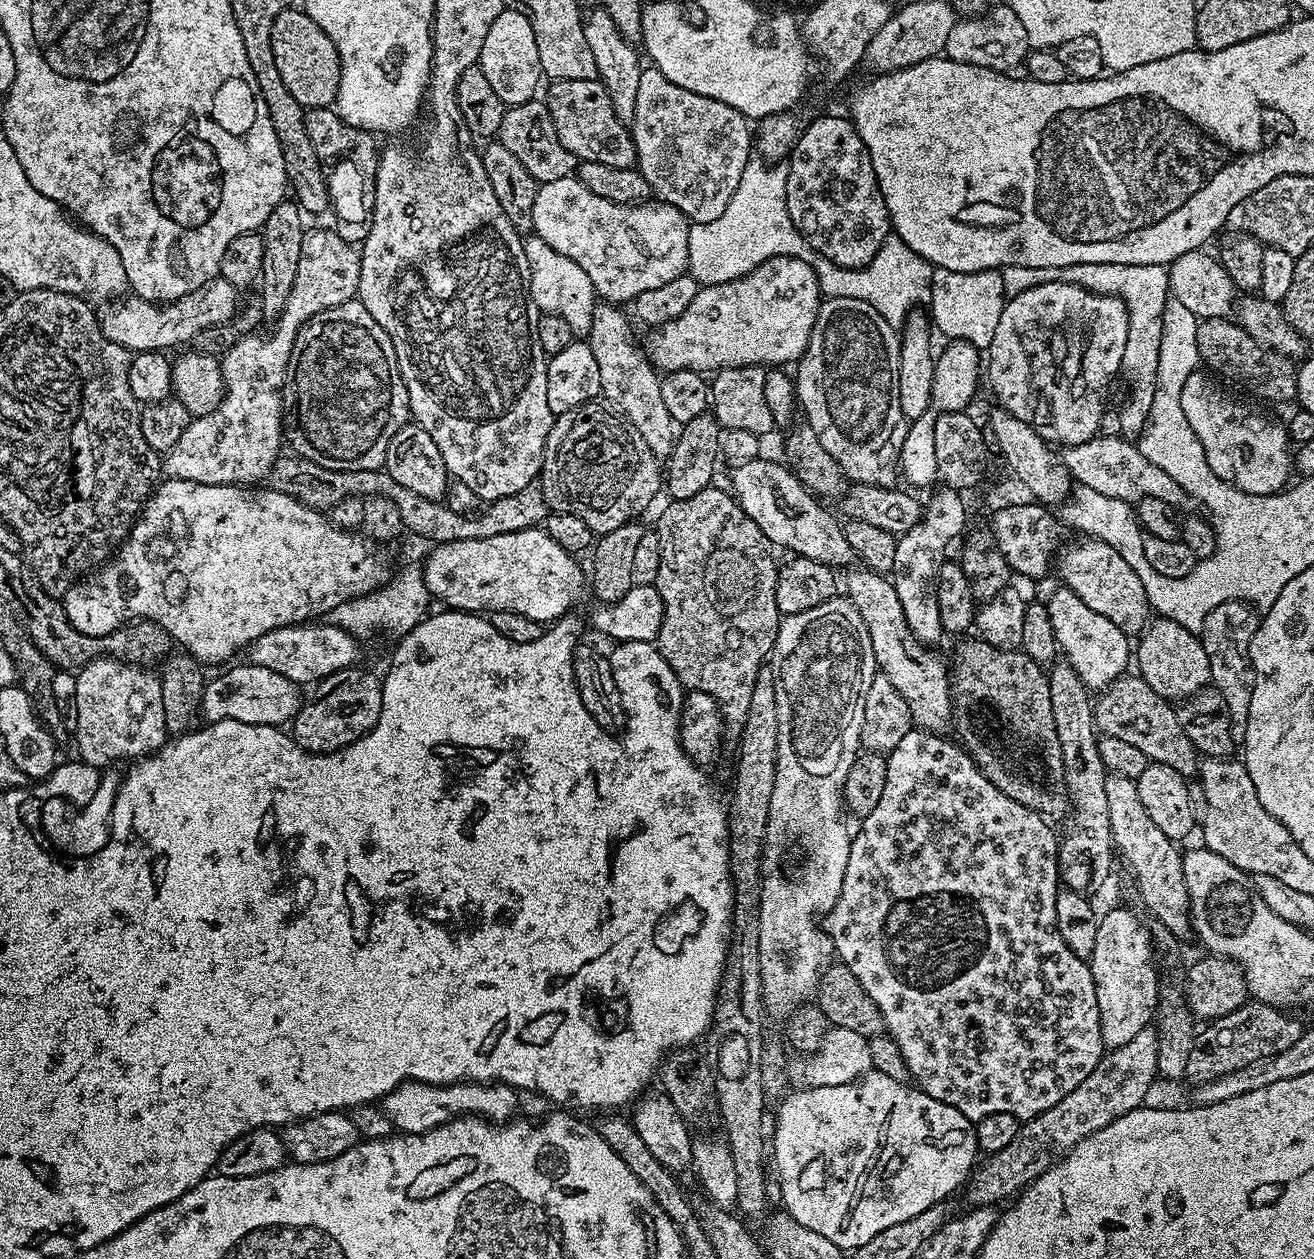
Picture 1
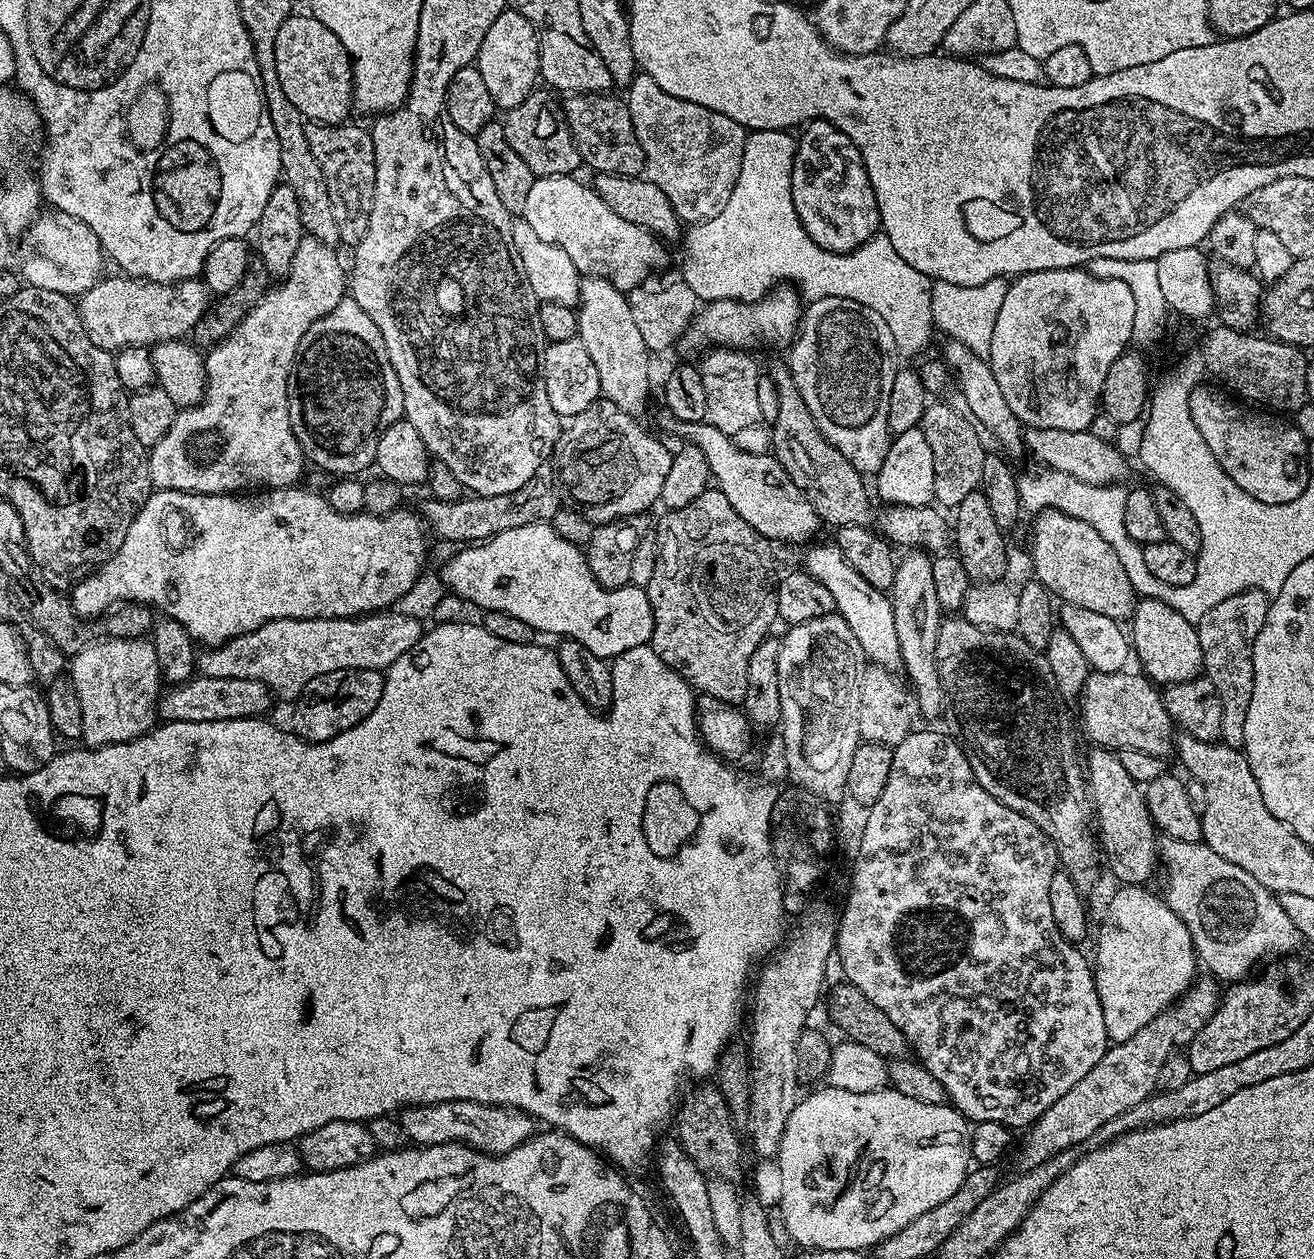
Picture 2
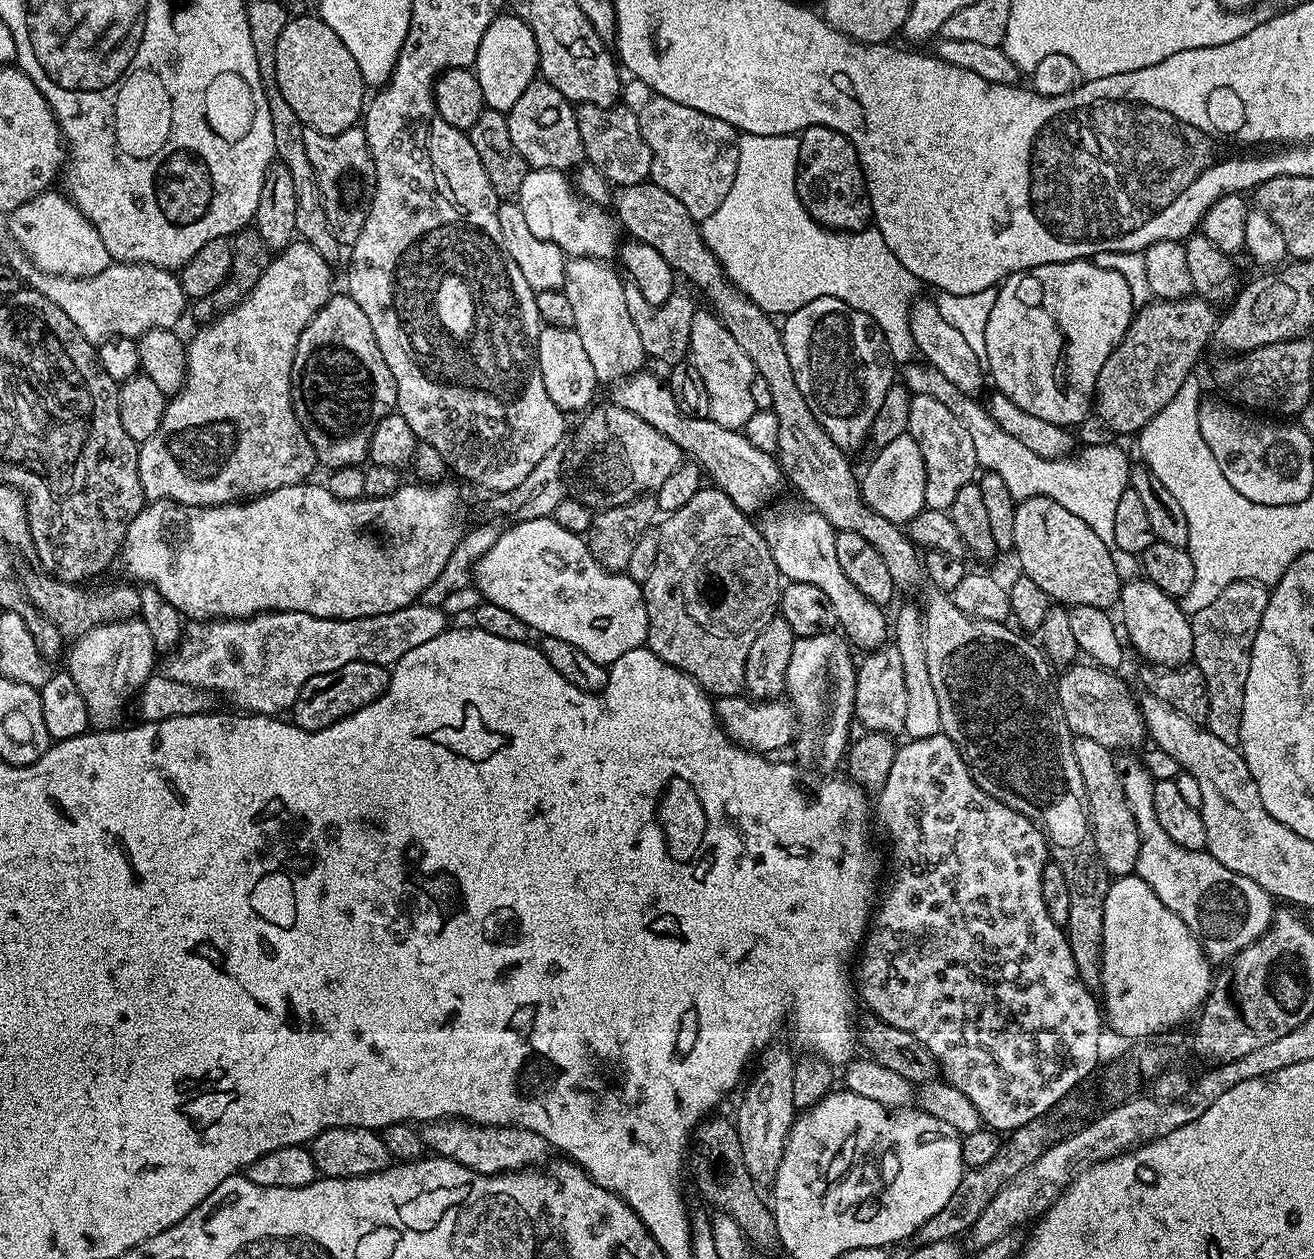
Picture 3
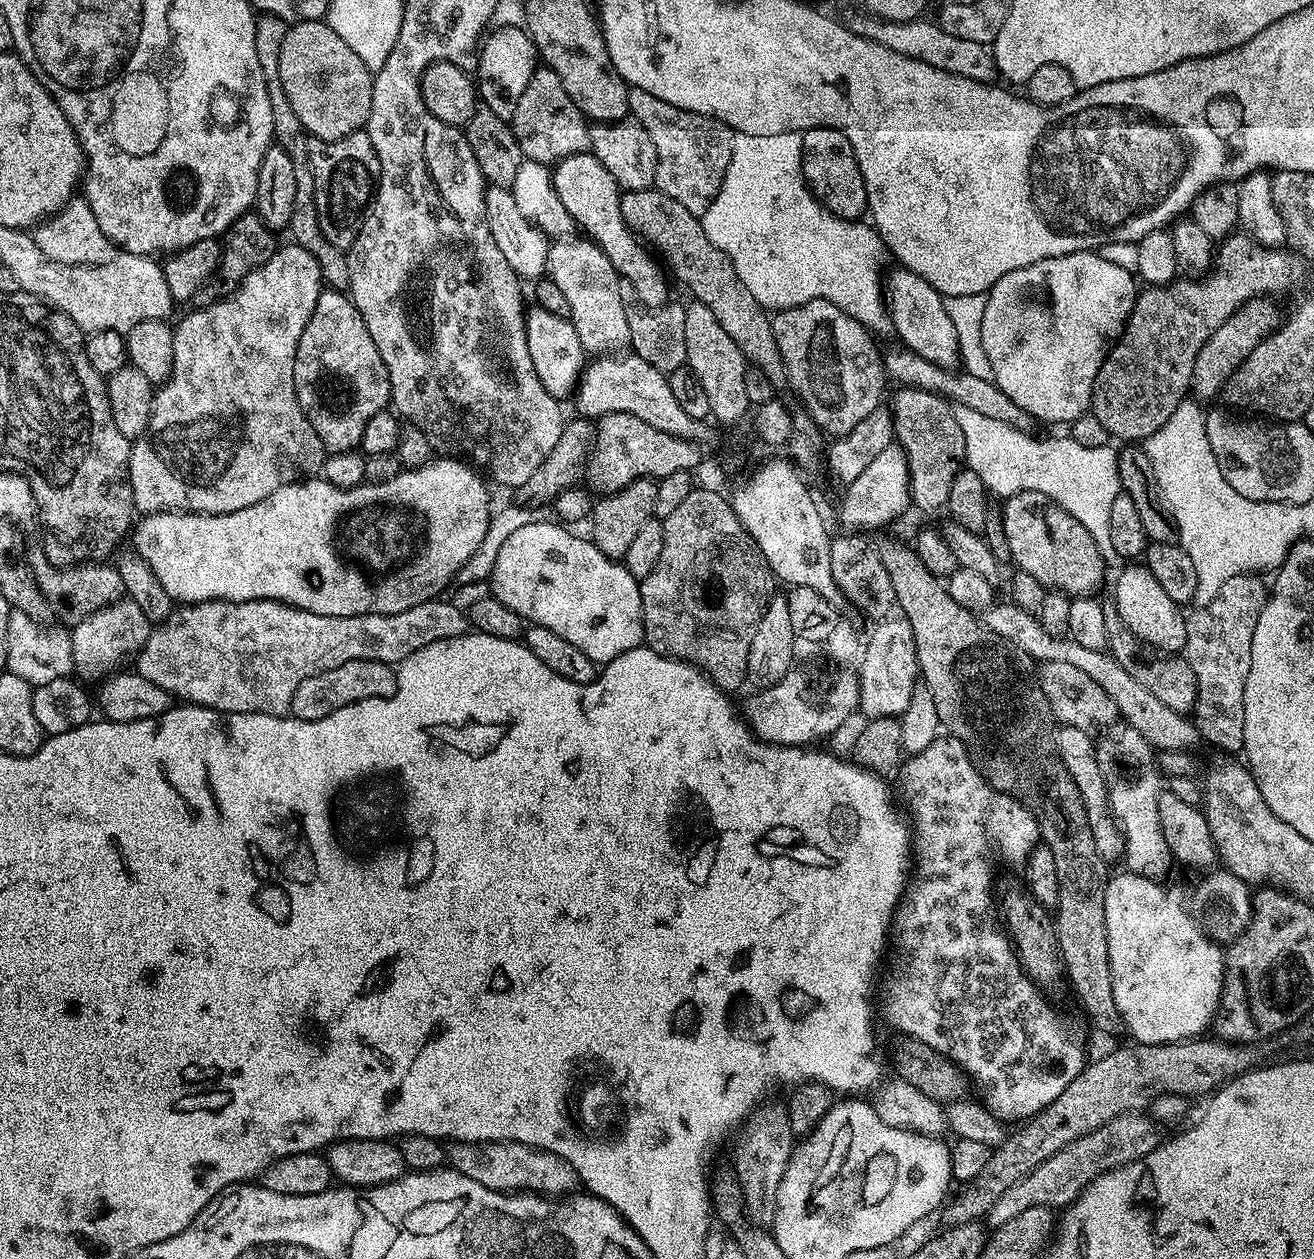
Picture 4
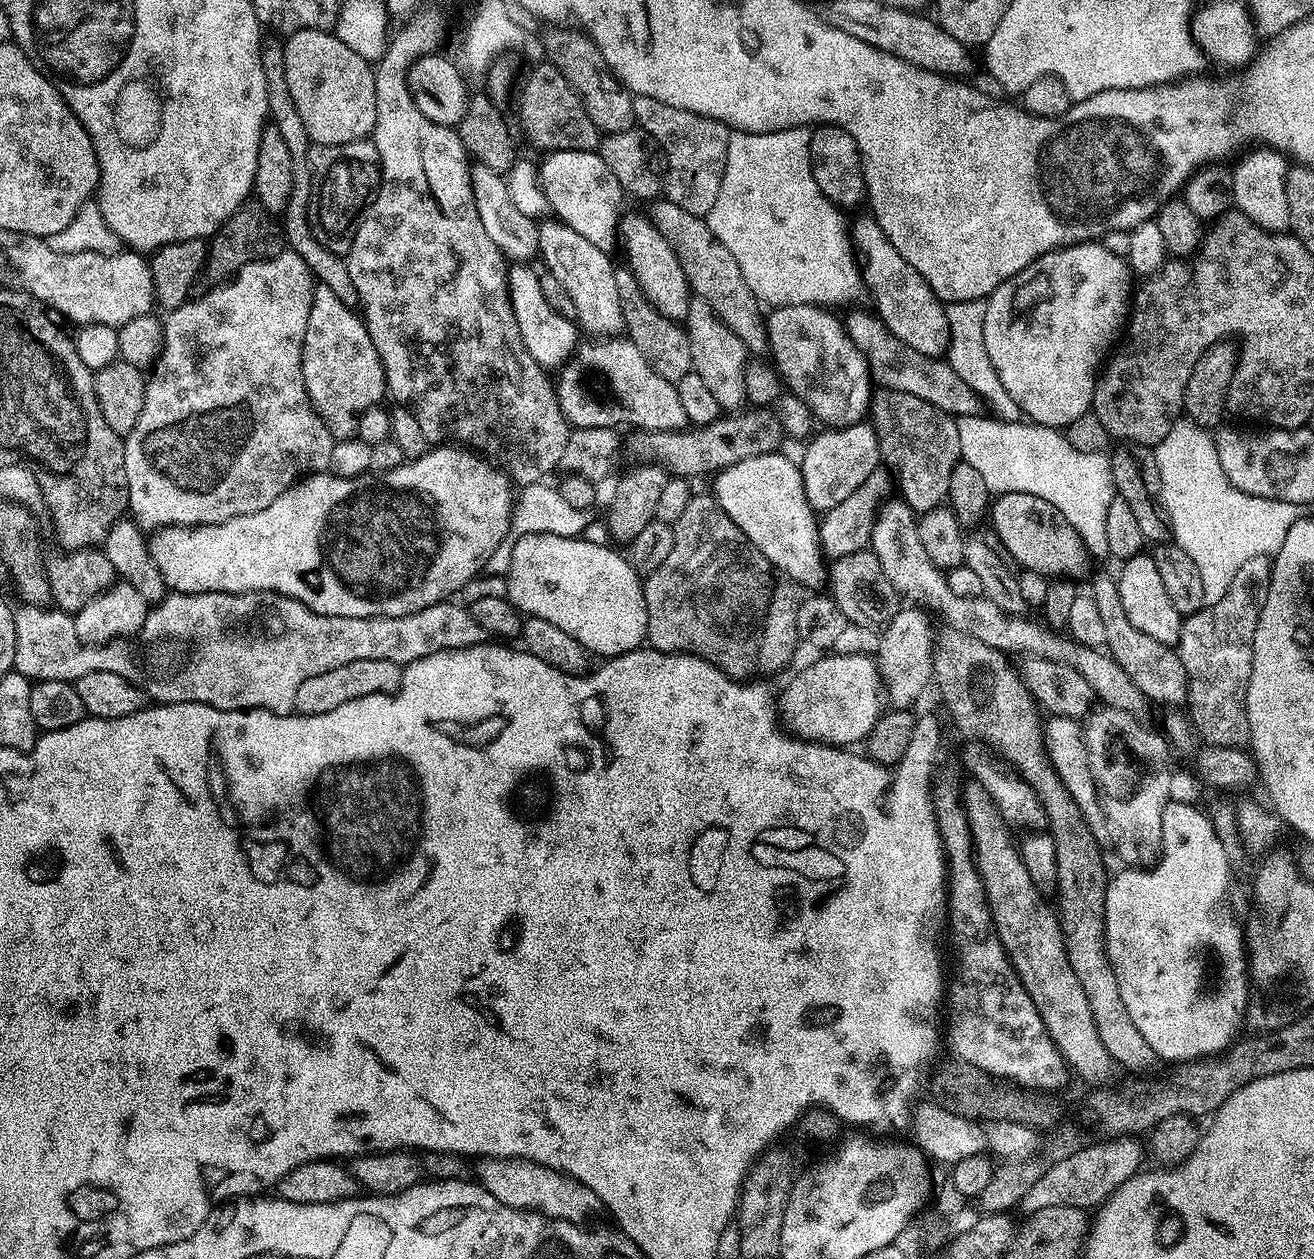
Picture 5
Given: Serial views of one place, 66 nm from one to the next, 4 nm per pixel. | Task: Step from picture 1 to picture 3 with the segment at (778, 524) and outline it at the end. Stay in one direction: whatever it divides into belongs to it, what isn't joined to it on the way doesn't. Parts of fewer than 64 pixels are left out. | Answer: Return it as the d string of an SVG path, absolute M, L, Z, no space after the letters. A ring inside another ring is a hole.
M641 370L625 376L613 388L616 389L610 396L611 403L638 414L642 422L650 422L654 430L666 434L666 438L670 438L670 442L674 442L685 457L702 466L707 479L709 476L712 479L709 481L724 491L738 510L759 513L777 499L775 496L779 494L780 487L785 487L784 473L773 453L758 450L743 431L718 426L718 422L710 419L690 418L690 414L682 414L682 410L678 410L678 402L674 402L674 394L670 394L667 383L661 377L659 380L648 370Z

